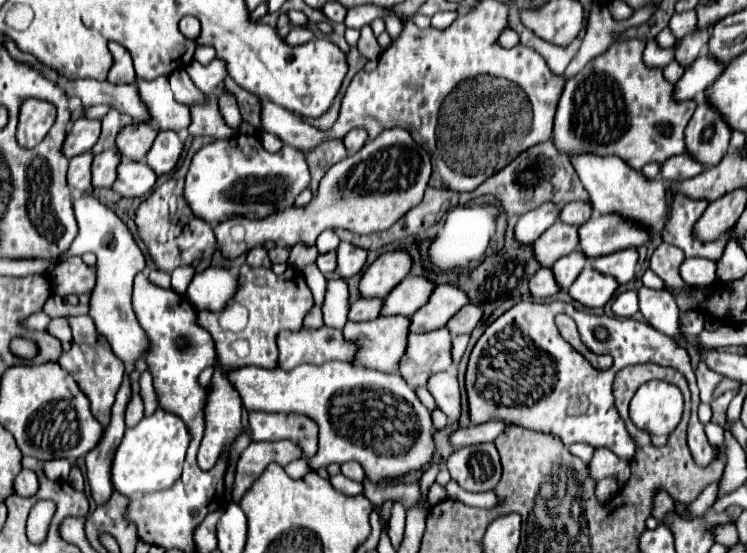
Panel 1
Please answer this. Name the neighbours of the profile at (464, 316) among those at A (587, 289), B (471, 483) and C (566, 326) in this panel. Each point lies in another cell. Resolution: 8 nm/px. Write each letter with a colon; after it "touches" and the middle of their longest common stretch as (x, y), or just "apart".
A: apart
B: apart
C: apart

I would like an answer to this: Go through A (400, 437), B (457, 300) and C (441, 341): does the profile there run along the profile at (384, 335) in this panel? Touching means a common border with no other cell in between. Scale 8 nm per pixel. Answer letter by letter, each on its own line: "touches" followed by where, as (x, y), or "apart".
A: touches (375, 369)
B: touches (409, 325)
C: touches (404, 352)

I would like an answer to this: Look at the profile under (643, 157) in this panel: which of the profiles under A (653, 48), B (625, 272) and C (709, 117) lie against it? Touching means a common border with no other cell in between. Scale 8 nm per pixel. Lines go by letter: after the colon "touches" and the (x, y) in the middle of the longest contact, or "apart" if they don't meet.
A: touches (645, 63)
B: apart
C: touches (687, 125)

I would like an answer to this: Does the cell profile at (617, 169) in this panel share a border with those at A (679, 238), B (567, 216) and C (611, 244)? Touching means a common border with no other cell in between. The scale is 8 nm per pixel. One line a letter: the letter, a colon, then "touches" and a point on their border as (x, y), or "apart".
A: touches (664, 216)
B: touches (592, 206)
C: touches (627, 218)

